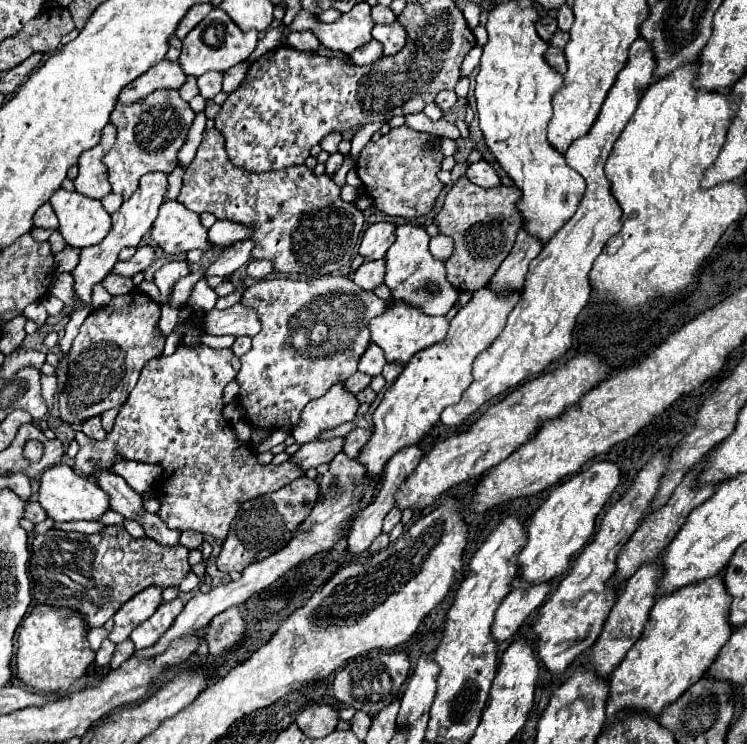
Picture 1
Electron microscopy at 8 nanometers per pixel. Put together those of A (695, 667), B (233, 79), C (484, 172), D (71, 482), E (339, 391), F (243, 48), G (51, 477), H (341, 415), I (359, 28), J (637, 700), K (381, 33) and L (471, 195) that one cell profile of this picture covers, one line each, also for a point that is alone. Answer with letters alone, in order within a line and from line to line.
A J
B
C
D G
E H
F
I
K
L

